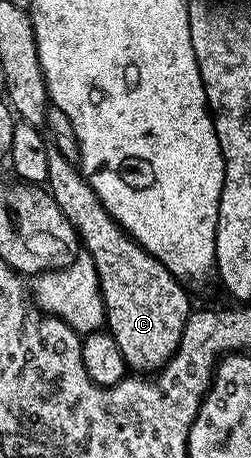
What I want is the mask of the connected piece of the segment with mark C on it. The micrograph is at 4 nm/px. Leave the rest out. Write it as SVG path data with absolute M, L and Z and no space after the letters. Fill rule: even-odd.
M49 147L50 170L47 191L66 214L75 228L79 243L96 267L100 279L100 297L104 300L106 331L118 342L122 358L136 374L155 374L163 368L180 343L182 330L194 305L188 301L189 289L177 280L158 258L154 258L137 240L125 232L124 227L102 206L98 194L84 179L83 172L73 161L62 158L56 147Z

